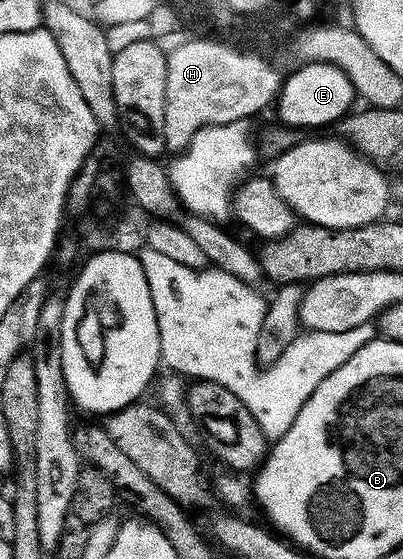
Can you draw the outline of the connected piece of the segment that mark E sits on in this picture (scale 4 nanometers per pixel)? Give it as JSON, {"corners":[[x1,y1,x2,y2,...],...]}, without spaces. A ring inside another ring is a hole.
{"corners":[[306,63,291,77,283,80,276,98,278,117,283,126,299,131,318,129,321,125,333,126,351,112,356,94,351,83,337,68,321,63]]}

